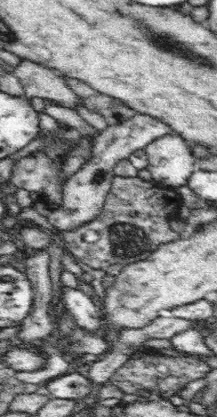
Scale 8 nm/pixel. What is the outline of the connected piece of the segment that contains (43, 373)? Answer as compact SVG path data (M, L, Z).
M42 342L44 342L44 345L42 345L43 347L41 348L48 355L45 367L37 369L37 371L16 372L16 379L26 385L46 385L48 381L52 381L52 379L62 377L68 373L70 363L66 358L64 358L64 356L62 356L62 352L60 352L58 348L54 348L54 346L50 345L48 342Z

